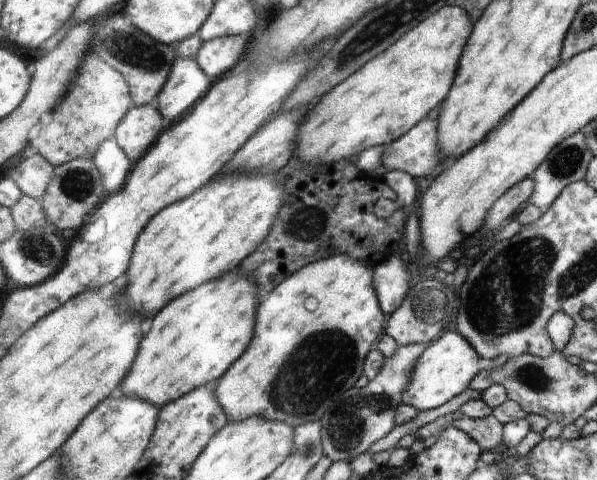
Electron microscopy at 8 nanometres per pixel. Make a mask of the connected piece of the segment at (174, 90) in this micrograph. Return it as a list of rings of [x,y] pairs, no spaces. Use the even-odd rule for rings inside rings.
[[[180,58],[180,60],[174,60],[168,80],[154,103],[164,120],[168,120],[170,124],[178,121],[191,110],[192,104],[198,103],[207,94],[206,90],[210,86],[210,82],[208,82],[206,75],[195,59]]]

